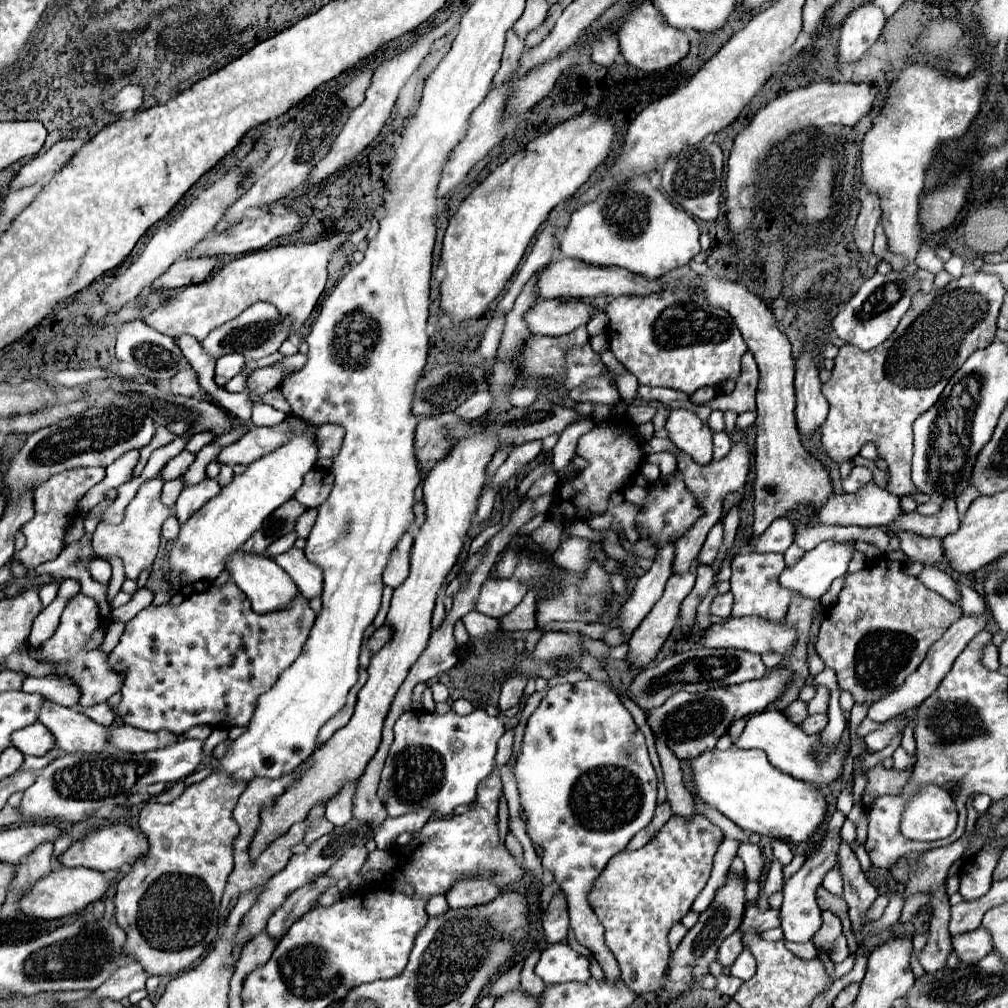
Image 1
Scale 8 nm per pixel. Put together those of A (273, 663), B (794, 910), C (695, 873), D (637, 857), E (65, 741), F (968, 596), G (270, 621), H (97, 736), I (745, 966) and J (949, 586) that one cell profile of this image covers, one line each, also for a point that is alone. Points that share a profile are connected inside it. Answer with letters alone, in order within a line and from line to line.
A G
B
C D
E H
F
I
J

